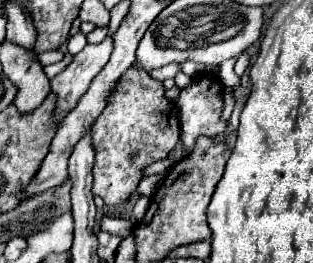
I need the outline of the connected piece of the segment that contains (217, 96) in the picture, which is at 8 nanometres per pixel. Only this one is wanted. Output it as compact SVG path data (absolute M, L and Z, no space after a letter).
M207 74L207 90L199 86L201 76L193 78L193 82L181 90L177 106L179 106L179 122L181 122L181 144L183 158L191 154L195 140L199 136L215 136L223 132L227 122L221 120L223 108L223 88L217 76Z

